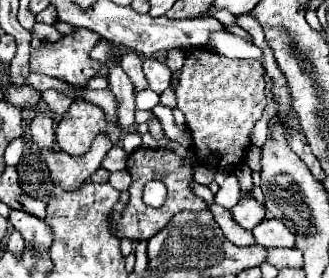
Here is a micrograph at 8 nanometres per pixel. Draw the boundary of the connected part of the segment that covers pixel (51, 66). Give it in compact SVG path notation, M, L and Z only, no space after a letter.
M75 29L75 33L65 35L61 41L57 43L41 43L37 49L31 51L31 59L29 59L29 71L33 73L43 73L55 79L61 79L65 83L77 85L77 87L85 87L85 83L99 71L101 63L93 61L89 57L89 51L99 43L99 35L95 35L89 29Z

